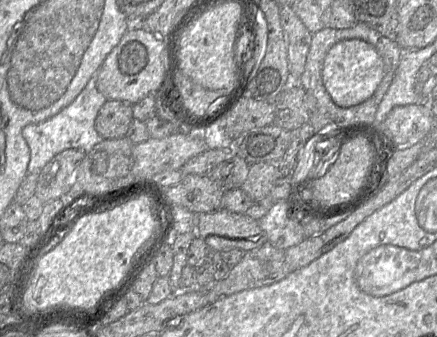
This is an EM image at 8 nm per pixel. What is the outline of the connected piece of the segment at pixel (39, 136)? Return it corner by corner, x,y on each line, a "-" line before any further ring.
95,72
69,105
45,121
26,125
22,129
22,136
30,150
27,174
39,173
55,155
64,150
82,149
89,152
93,146
104,140
95,129
95,119
106,101
107,99
97,89
97,72

